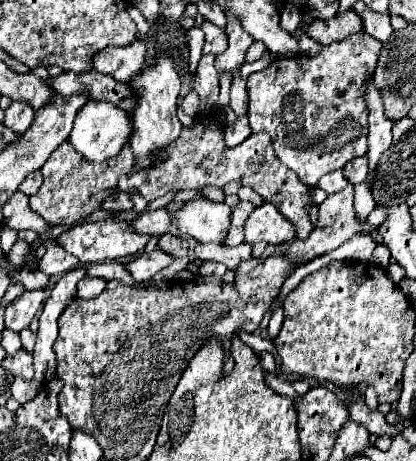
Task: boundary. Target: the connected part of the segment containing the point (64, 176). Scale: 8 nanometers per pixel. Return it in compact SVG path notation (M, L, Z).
M65 141L57 151L53 151L53 155L41 167L43 185L41 191L37 191L29 199L29 205L49 225L71 227L79 219L101 209L103 201L117 191L117 177L121 173L127 173L133 167L133 163L133 151L129 151L129 143L125 143L125 151L121 151L117 159L107 159L105 163L89 163L81 153L73 149L71 143Z

